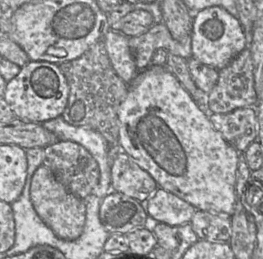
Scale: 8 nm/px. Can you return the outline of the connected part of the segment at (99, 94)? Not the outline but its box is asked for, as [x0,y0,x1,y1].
[59,41,128,148]

